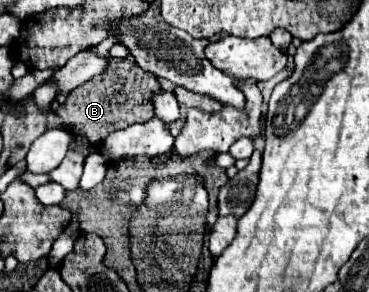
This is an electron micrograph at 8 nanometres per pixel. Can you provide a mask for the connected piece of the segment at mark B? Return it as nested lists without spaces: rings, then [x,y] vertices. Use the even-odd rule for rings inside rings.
[[[132,56],[108,58],[108,68],[100,76],[84,82],[80,88],[70,92],[64,104],[58,106],[56,114],[62,118],[62,126],[72,136],[84,136],[94,148],[98,148],[110,132],[136,122],[148,122],[154,116],[150,98],[158,90],[158,80],[152,74],[140,70]]]

